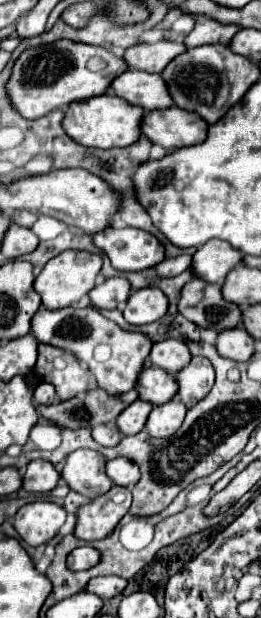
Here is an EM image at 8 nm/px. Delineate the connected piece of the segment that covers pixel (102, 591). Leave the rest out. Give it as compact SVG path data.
M93 577L83 591L95 593L101 599L111 599L125 589L127 581L121 577Z

